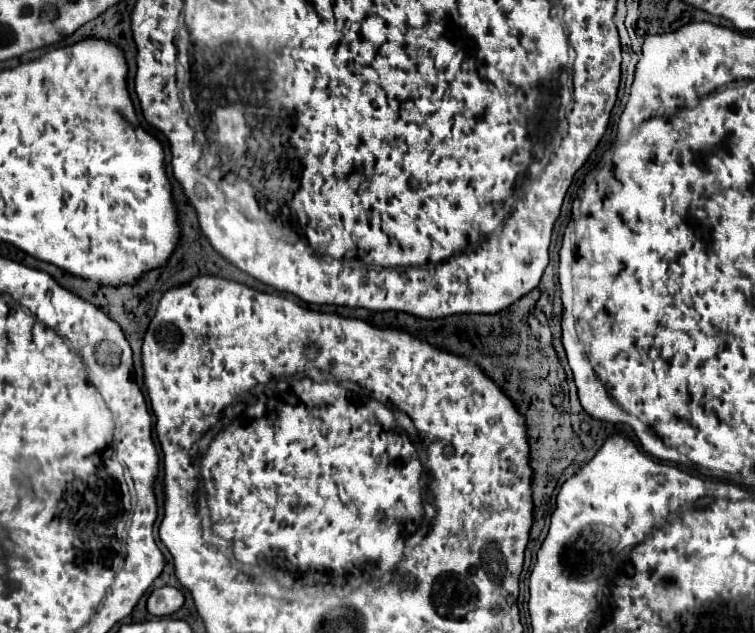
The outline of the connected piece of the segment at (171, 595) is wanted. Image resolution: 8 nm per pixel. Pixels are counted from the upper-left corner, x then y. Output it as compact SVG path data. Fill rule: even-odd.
M161 587L155 589L147 601L147 611L157 615L157 617L165 617L175 613L181 605L183 605L185 597L181 593L181 589L177 587Z

